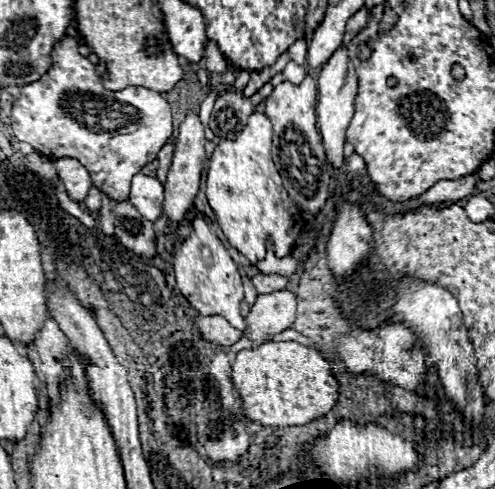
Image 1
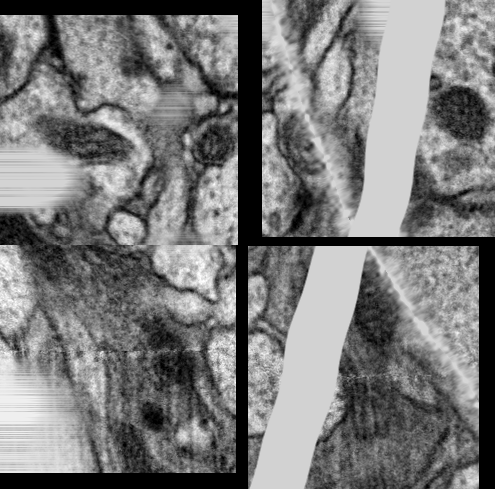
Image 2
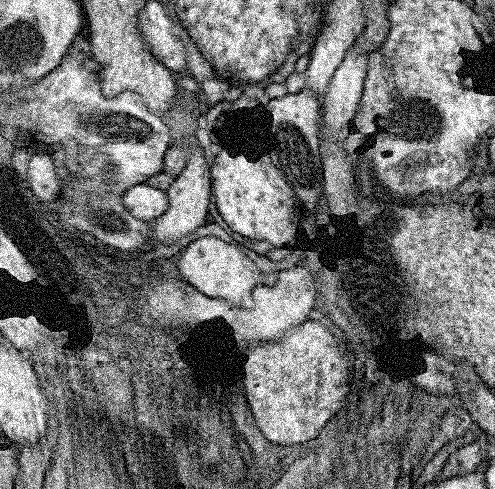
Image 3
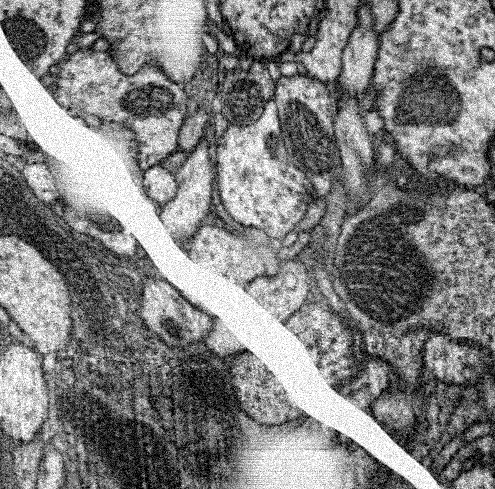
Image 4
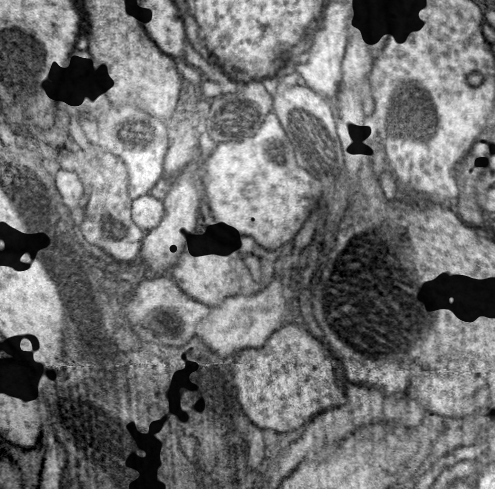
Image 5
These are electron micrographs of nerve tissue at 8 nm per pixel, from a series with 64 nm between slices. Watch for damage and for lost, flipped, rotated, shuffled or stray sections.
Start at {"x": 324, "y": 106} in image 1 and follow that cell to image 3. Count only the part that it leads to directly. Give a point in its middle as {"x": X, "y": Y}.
{"x": 343, "y": 98}

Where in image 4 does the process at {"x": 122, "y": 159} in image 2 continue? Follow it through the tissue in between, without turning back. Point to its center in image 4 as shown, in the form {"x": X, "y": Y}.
{"x": 88, "y": 85}

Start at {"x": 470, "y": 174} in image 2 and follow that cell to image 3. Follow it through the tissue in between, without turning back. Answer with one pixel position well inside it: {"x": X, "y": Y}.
{"x": 427, "y": 134}

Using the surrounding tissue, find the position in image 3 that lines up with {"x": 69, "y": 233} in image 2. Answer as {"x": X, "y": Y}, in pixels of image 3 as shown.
{"x": 73, "y": 209}

